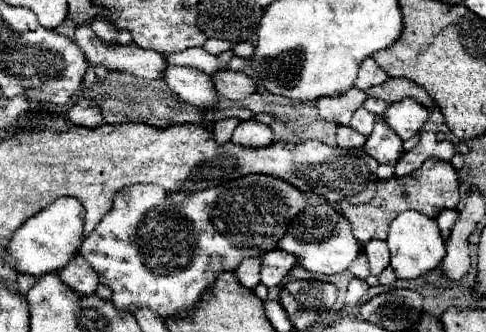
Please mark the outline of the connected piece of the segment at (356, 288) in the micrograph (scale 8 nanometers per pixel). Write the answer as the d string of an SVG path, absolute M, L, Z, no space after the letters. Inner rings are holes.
M352 278L350 284L348 284L348 290L346 290L346 298L344 298L344 306L346 308L352 308L352 306L360 306L366 298L366 292L368 292L368 284L366 280L360 280L360 278Z

